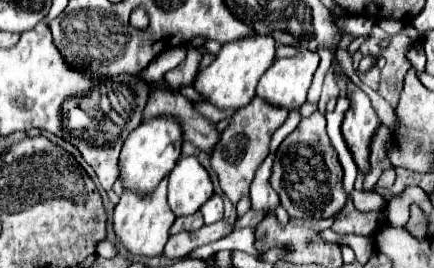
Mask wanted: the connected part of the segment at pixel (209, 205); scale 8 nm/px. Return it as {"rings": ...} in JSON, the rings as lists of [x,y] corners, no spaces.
{"rings":[[[214,194],[202,208],[200,208],[202,216],[204,216],[204,222],[206,224],[214,224],[214,222],[220,222],[222,220],[222,214],[224,214],[224,208],[222,208],[222,198],[218,194]]]}

